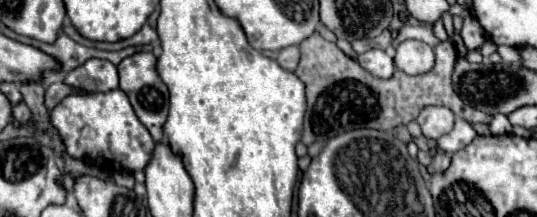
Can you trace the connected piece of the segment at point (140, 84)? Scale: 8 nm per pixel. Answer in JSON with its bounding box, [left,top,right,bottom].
[118,52,168,142]

